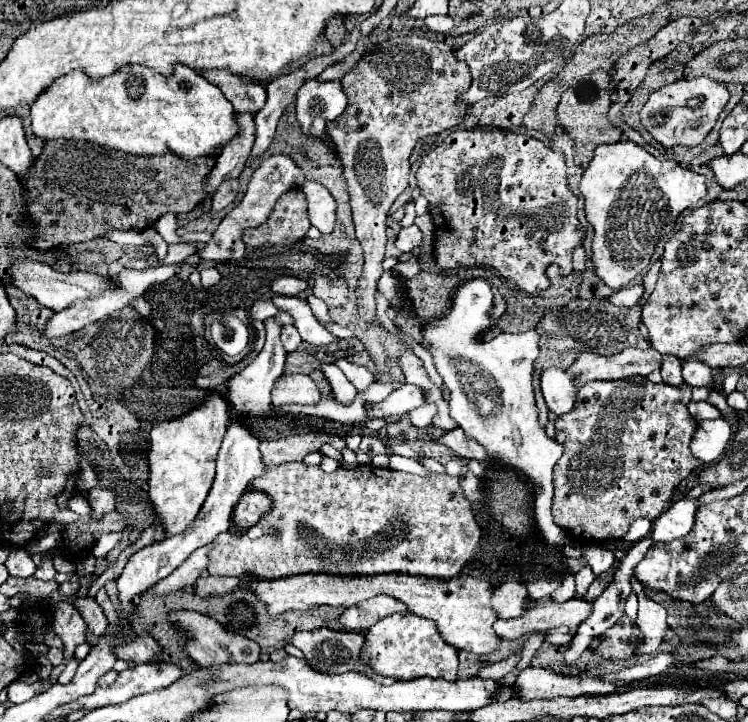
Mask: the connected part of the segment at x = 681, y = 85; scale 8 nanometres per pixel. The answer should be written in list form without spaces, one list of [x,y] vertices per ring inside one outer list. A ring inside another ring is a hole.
[[[682,78],[682,80],[668,84],[668,86],[650,94],[648,102],[640,110],[640,122],[666,148],[676,146],[676,144],[682,144],[686,148],[694,148],[708,136],[708,132],[712,130],[712,126],[718,120],[718,114],[726,106],[728,98],[730,98],[730,94],[728,94],[726,86],[716,80]],[[660,114],[666,116],[662,124],[658,124],[658,120],[656,120],[656,116],[660,116]]]

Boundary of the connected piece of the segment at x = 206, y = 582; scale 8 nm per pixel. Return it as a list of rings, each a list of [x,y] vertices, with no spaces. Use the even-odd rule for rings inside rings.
[[[204,572],[198,580],[196,580],[196,592],[200,596],[208,596],[208,594],[222,594],[230,588],[234,588],[240,580],[238,578],[220,578],[220,576],[210,576],[208,572]]]

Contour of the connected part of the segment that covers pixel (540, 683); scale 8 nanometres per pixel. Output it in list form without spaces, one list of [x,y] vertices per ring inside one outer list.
[[[528,666],[520,670],[516,682],[516,698],[518,700],[536,700],[536,698],[556,698],[556,696],[605,695],[626,688],[626,684],[608,684],[600,682],[598,678],[584,676],[580,678],[566,678],[558,676],[544,668]]]

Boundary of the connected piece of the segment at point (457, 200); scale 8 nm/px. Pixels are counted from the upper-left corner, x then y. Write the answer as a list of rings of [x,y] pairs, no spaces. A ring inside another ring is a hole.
[[[456,130],[422,158],[416,182],[430,202],[430,214],[436,224],[434,256],[440,268],[492,266],[502,278],[516,282],[520,290],[530,294],[538,294],[550,286],[546,276],[550,264],[556,264],[562,276],[572,274],[572,248],[584,238],[584,230],[576,218],[578,198],[568,188],[564,156],[544,142],[514,132]]]

